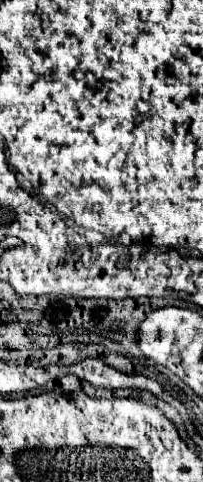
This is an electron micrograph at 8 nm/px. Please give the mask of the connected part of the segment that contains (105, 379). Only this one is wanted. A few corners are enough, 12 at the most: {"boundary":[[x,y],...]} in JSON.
{"boundary":[[94,358],[84,360],[78,378],[100,388],[140,388],[168,396],[146,376],[124,374]]}

